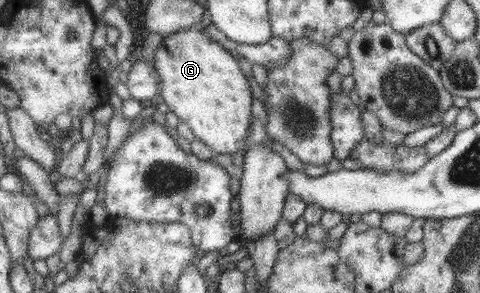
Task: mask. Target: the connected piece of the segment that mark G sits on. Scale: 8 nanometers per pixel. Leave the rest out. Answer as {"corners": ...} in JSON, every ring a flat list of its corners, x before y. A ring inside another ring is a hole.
{"corners":[[199,26,164,37,155,52,163,82,161,100,187,123,198,140,217,154,244,154,252,124,252,88,230,50,214,42]]}

